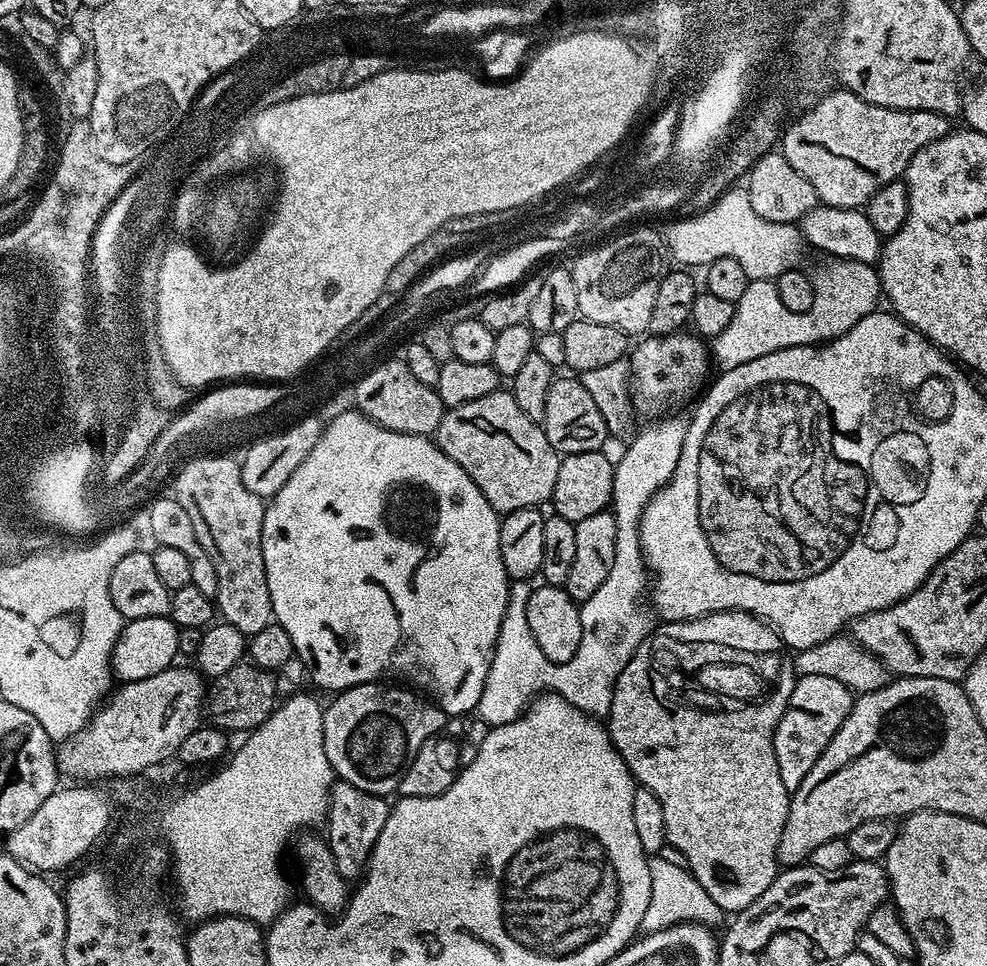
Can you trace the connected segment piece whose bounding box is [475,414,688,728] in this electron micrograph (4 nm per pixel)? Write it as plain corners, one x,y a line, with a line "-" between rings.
672,415
649,423
652,424
649,428
633,438
620,461
615,461
610,505
618,526
614,537
614,566
606,582
580,604
582,642
578,642
578,654
574,654
570,662
551,662
539,649
523,614
504,616
494,646
494,658
490,662
490,674
486,674
486,686
482,686
482,696
478,698
475,711
484,726
497,728
506,722
514,722
533,698
545,692
557,692
566,698
566,702
590,716
607,717
618,674
622,674
626,662
641,651
640,643
652,632
654,612
646,603
650,573
640,545
640,520
654,494
667,486
678,466
678,458
682,458
688,420

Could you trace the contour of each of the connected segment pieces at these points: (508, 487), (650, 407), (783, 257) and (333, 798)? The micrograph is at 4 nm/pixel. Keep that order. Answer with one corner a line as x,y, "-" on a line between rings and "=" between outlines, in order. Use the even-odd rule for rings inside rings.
511,391
486,394
486,398
474,398
474,402
447,409
434,439
446,458
454,458
470,474
474,486
482,490
482,498
497,514
540,508
551,501
561,453
550,446
543,427
522,411
=
688,330
672,332
669,336
648,334
641,340
644,341
630,352
632,402
637,413
645,412
652,416
648,418
656,418
667,413
671,404
695,397
705,387
709,379
710,348
699,335
=
743,187
730,189
710,207
692,215
696,216
674,221
666,231
666,248
671,259
673,256
680,263
677,265
707,266
718,258
734,258
734,262
738,262
750,278
775,278
801,263
802,237
799,227
796,224
766,222
766,218
758,218
758,214
754,214
754,209
750,207
750,198
=
337,779
328,789
326,839
330,854
334,854
334,866
338,866
338,874
342,874
344,880
356,882
361,879
378,842
378,834
382,834
382,826
386,826
389,807
389,801
383,795
367,793
348,781

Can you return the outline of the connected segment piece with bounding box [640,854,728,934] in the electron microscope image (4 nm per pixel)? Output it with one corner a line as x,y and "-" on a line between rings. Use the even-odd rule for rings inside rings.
654,854
649,857
647,872
650,874
651,898
640,923
641,931
646,934
657,932
676,923
685,923
687,920
691,923
705,924
707,928
713,930
723,929
728,922
727,913
724,913
710,898
687,867
678,862
676,864
666,857
664,854

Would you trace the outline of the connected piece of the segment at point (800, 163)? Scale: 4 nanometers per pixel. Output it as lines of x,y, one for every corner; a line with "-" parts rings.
833,90
783,129
782,151
786,162
814,186
819,203
863,209
882,186
903,177
918,150
947,136
948,124
949,117
939,112
874,106
850,91

